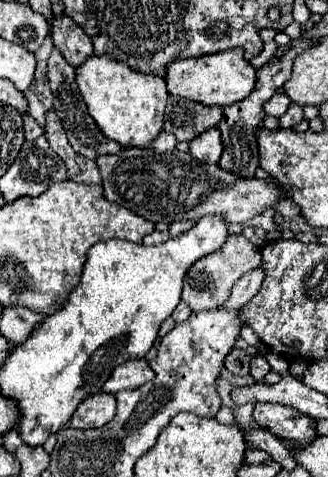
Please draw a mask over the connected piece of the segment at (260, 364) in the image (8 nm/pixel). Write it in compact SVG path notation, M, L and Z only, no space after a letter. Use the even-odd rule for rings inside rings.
M260 354L260 356L256 356L256 358L252 360L250 374L252 374L252 378L254 378L254 380L262 380L270 370L272 370L272 366L268 364L268 360L266 360L266 356L264 356L264 354Z

